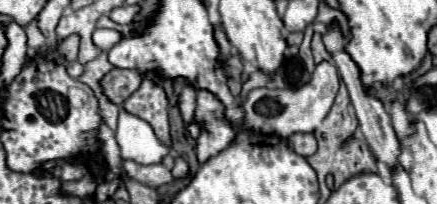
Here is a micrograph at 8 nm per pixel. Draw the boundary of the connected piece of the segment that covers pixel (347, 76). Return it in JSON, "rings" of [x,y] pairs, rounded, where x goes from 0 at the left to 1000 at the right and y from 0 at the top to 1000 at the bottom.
{"rings":[[[762,123],[762,132],[739,172],[739,211],[744,211],[748,250],[757,260],[762,309],[771,319],[785,407],[794,417],[794,446],[799,446],[799,475],[803,475],[803,505],[808,505],[808,525],[812,525],[812,564],[817,564],[817,593],[822,593],[822,672],[831,672],[831,691],[844,711],[844,730],[854,740],[858,779],[863,779],[863,789],[876,789],[876,799],[890,819],[890,838],[904,858],[904,848],[913,838],[918,711],[913,711],[913,681],[908,681],[908,662],[904,662],[904,642],[899,642],[899,623],[895,623],[895,603],[890,603],[890,564],[886,564],[876,505],[872,505],[867,485],[858,485],[858,475],[849,475],[849,466],[835,456],[835,436],[831,436],[826,397],[822,397],[822,328],[817,328],[817,319],[803,299],[803,279],[785,250],[789,191],[785,191],[780,152],[771,142],[771,123]]]}

